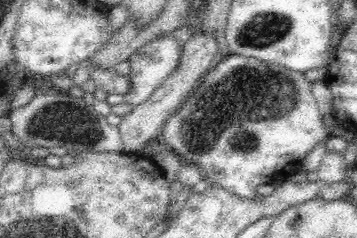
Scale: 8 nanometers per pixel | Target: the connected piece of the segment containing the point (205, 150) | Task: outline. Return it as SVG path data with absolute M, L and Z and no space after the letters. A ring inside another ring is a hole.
M228 54L224 58L217 60L211 67L203 74L198 82L196 90L187 98L185 103L177 109L177 111L168 117L166 123L162 126L162 134L159 140L164 140L164 147L170 148L176 155L180 156L182 161L194 163L200 169L206 172L209 178L210 185L222 187L226 191L244 199L255 199L257 196L257 188L260 185L274 184L276 182L283 182L290 176L299 171L302 166L302 161L306 158L315 145L328 142L333 136L332 128L327 128L325 121L327 119L320 114L318 102L312 95L311 82L304 77L304 73L290 70L289 68L280 66L276 63L264 62L249 56L242 56L237 54Z

